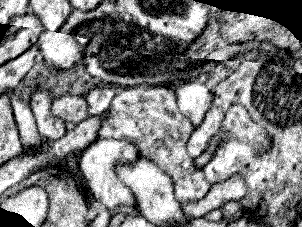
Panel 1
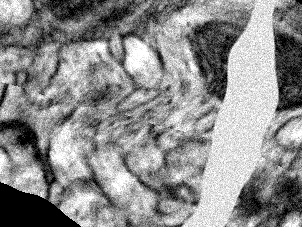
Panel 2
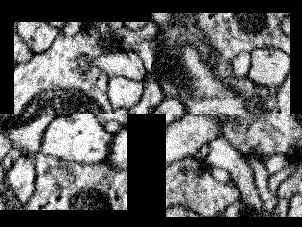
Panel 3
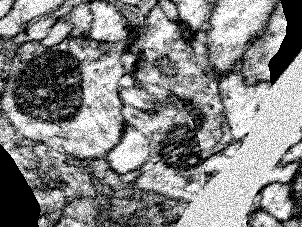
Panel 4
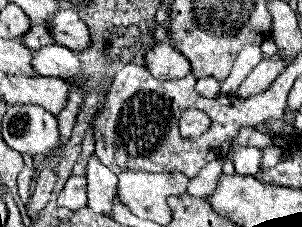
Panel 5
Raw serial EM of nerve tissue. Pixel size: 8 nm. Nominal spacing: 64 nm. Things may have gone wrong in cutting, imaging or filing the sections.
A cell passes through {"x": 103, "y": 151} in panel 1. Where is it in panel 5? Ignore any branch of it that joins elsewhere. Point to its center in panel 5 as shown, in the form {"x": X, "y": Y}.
{"x": 145, "y": 194}

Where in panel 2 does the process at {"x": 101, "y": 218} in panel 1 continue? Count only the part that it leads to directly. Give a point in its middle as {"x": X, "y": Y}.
{"x": 55, "y": 191}

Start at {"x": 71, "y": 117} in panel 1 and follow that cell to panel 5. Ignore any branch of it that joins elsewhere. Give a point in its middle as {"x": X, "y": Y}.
{"x": 46, "y": 176}

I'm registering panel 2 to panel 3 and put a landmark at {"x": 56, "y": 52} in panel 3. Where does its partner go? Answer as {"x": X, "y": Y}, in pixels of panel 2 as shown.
{"x": 178, "y": 115}

